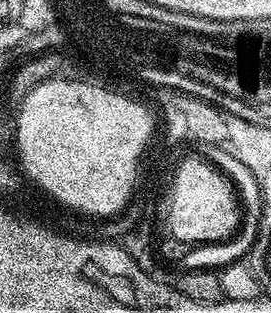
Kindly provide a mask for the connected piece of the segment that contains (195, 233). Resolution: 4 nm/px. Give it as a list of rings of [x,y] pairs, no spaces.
[[[198,158],[181,160],[181,176],[175,181],[175,198],[173,200],[173,218],[167,222],[168,235],[186,240],[190,245],[211,244],[219,240],[228,240],[239,227],[239,197],[229,179],[219,169],[214,168],[208,160]]]

